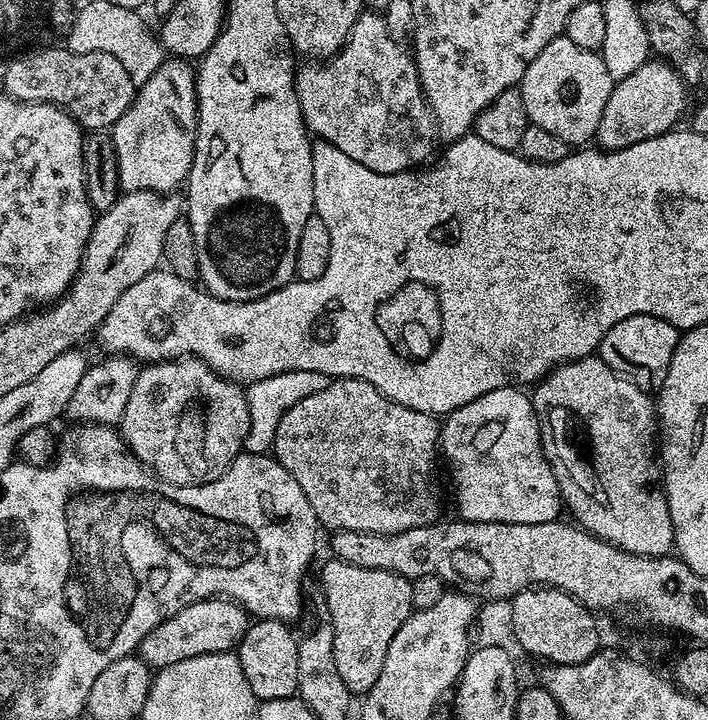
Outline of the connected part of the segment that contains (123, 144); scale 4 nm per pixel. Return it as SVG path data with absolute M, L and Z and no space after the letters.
M168 58L165 59L164 63L158 66L156 71L154 72L153 76L143 85L140 87L137 87L135 89L133 98L132 98L132 104L129 106L129 108L126 110L126 114L122 114L118 118L118 122L116 124L113 124L111 129L110 129L110 135L112 138L112 141L114 142L114 150L116 151L116 157L118 158L118 174L120 175L120 186L121 189L123 189L124 192L159 192L161 194L172 194L177 191L176 187L183 185L185 181L187 181L188 178L188 171L192 169L192 152L194 149L196 149L196 74L193 68L193 65L188 65L191 64L187 59L184 58Z

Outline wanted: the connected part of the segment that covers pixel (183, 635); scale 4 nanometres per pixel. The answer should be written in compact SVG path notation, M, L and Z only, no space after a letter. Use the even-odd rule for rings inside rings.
M213 598L199 600L166 618L146 638L142 638L138 655L149 669L159 670L166 666L174 666L174 662L186 662L186 658L198 658L202 654L230 652L239 645L246 634L250 617L244 607L231 598Z

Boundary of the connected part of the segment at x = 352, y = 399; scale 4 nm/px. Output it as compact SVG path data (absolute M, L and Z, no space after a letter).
M336 378L330 386L326 386L326 390L321 390L318 394L310 394L310 398L302 398L302 402L294 402L294 406L290 406L286 414L282 414L282 422L278 422L278 430L274 434L272 452L276 461L295 478L298 486L302 486L302 494L306 494L306 502L310 502L310 510L314 510L317 525L324 527L325 524L332 532L365 532L389 536L434 524L441 519L440 504L431 496L431 492L436 488L435 482L432 481L432 463L438 460L441 427L441 421L437 417L386 398L377 388L370 386L370 382Z

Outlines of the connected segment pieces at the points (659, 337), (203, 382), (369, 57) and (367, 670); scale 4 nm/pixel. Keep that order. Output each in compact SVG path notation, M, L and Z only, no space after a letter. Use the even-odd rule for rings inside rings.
M638 314L630 318L622 318L602 338L598 355L618 373L632 380L641 390L649 394L655 393L666 378L666 370L670 370L670 358L674 354L676 344L682 335L681 329L675 328L662 318L654 318L650 314Z
M195 356L161 360L141 367L130 402L126 402L126 414L122 414L118 425L128 449L160 479L171 484L209 484L218 479L240 455L249 430L250 410L245 389L237 381L218 375Z
M376 10L361 12L335 56L323 62L305 63L308 65L305 68L303 65L296 73L296 97L304 125L313 137L330 142L330 146L338 146L342 154L354 158L354 162L362 162L362 166L370 170L394 174L407 172L427 161L424 159L432 152L432 136L434 140L437 130L420 85L413 53L392 37L387 22L380 16L383 15Z
M328 558L320 572L320 584L324 587L324 604L328 607L326 616L333 628L338 673L352 694L366 694L374 682L378 682L378 674L382 674L386 650L390 650L394 634L398 634L402 622L414 611L412 581L386 570L350 566L350 562Z

